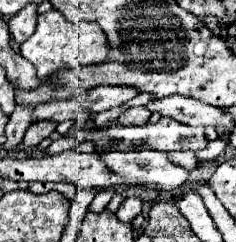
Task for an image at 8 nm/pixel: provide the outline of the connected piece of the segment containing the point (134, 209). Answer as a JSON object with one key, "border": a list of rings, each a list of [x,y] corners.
{"border":[[[127,197],[121,207],[117,209],[117,217],[119,221],[123,223],[129,223],[133,217],[137,217],[141,213],[141,207],[143,207],[143,201],[139,197]]]}

